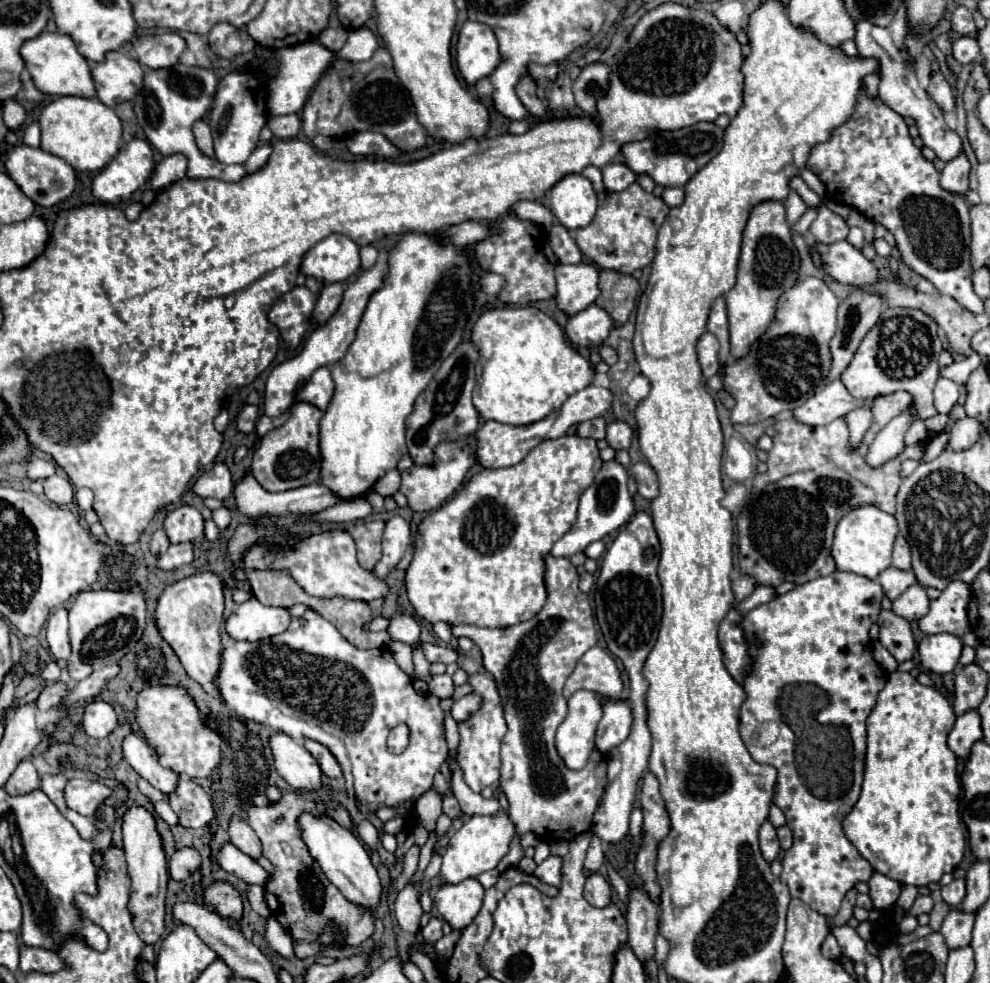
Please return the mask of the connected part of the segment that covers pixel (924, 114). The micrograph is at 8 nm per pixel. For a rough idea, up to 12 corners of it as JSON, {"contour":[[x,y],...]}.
{"contour":[[901,11],[889,27],[855,23],[859,55],[879,57],[879,99],[915,119],[939,159],[963,151],[919,87]]}

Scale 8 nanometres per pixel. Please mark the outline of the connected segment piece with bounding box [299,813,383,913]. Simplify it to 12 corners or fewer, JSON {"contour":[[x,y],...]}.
{"contour":[[327,817],[299,819],[303,841],[347,901],[379,907],[363,843]]}

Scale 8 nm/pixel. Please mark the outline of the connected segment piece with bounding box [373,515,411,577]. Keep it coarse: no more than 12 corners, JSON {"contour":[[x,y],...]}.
{"contour":[[395,515],[385,525],[377,577],[387,577],[411,545],[409,523]]}

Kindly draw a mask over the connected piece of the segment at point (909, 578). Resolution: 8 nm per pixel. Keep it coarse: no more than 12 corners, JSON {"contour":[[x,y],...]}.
{"contour":[[885,569],[877,581],[895,601],[917,579],[913,571]]}

